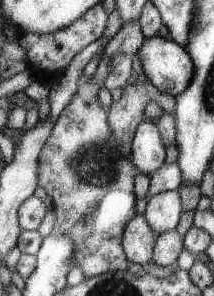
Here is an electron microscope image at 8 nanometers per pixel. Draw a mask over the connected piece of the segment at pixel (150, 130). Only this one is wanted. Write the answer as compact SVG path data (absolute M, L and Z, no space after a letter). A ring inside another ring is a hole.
M143 120L132 140L130 158L139 173L151 176L165 164L165 150L155 121Z

